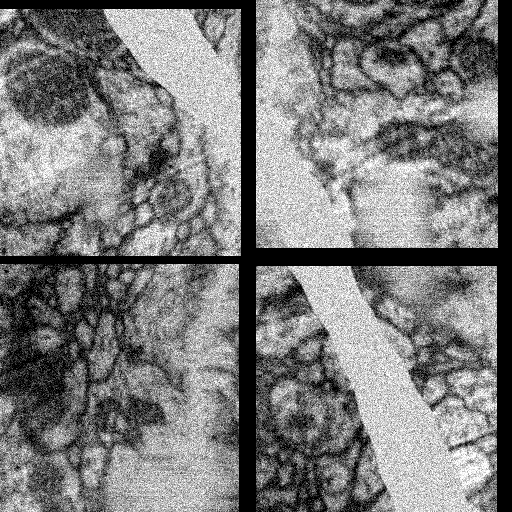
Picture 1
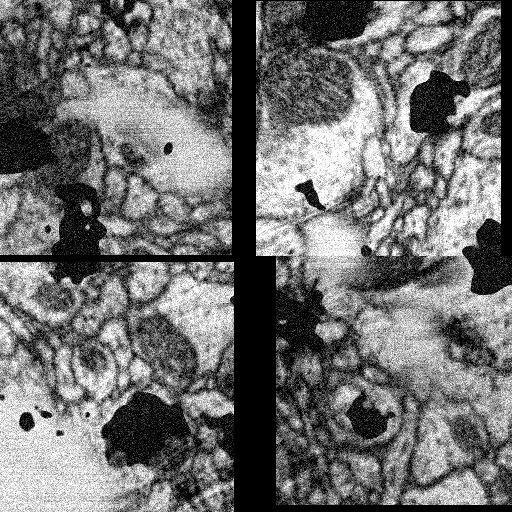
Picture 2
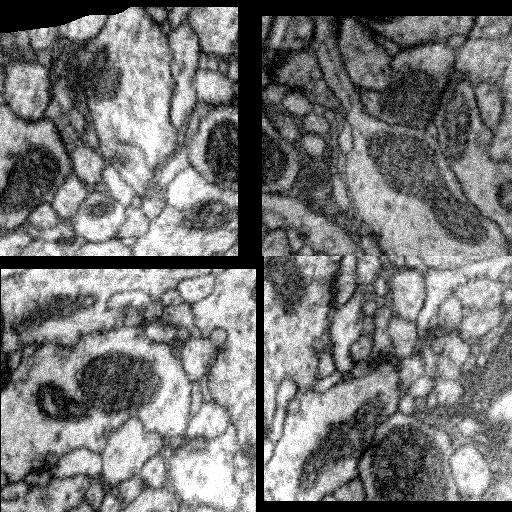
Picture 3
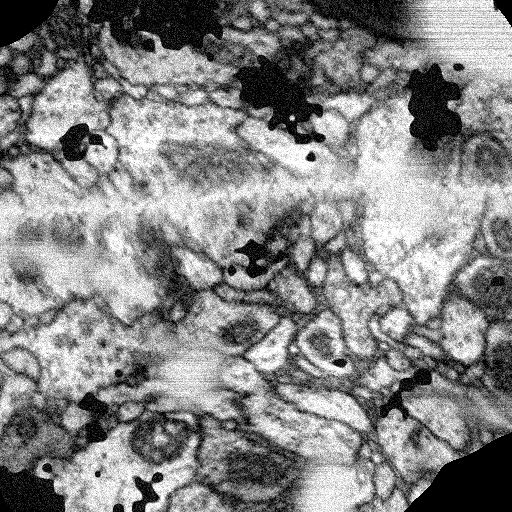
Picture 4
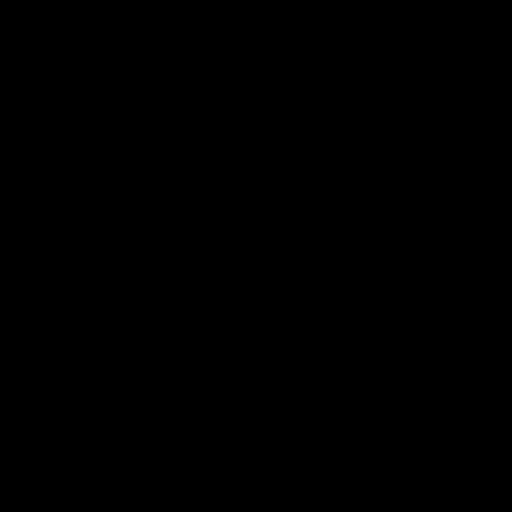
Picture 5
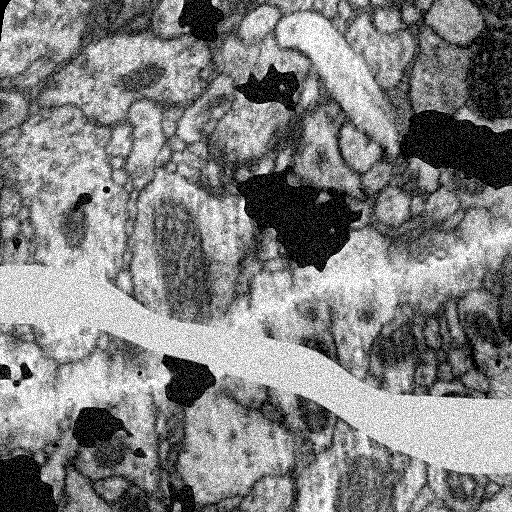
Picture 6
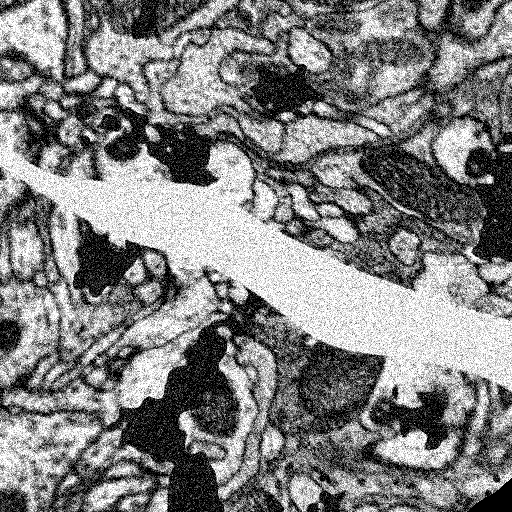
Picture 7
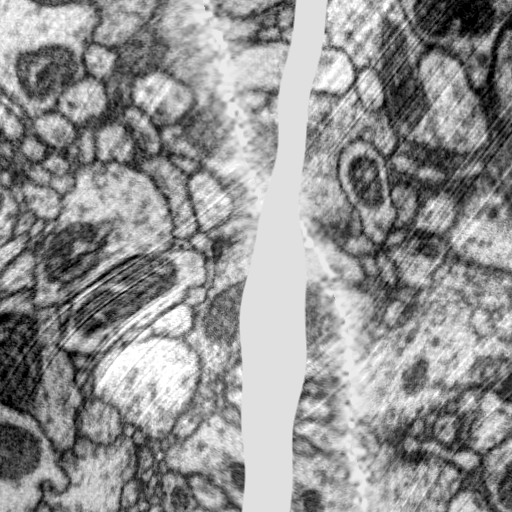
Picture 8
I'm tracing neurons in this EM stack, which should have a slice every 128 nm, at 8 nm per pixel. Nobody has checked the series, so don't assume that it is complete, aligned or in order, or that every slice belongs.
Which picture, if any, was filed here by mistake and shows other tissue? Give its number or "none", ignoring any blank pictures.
7

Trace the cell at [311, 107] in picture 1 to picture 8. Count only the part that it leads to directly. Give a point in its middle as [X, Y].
[170, 182]

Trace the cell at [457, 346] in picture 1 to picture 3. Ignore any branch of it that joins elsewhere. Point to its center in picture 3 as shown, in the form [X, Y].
[127, 452]

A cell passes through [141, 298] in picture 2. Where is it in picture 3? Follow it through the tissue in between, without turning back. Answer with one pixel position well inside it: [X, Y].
[28, 85]

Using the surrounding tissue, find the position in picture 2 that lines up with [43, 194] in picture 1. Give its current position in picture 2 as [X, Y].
[323, 182]

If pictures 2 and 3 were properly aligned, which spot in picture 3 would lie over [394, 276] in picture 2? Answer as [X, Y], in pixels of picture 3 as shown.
[111, 399]

